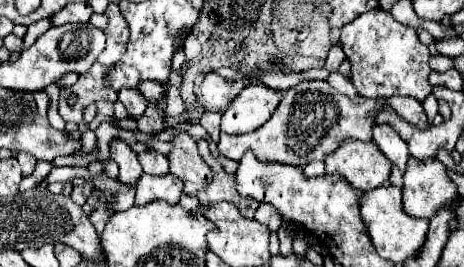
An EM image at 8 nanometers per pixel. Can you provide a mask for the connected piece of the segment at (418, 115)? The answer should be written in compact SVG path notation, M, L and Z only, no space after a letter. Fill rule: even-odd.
M397 95L397 97L391 97L389 103L395 107L395 111L407 119L409 123L417 125L419 129L429 129L429 121L427 121L427 115L425 115L425 109L421 105L421 101L413 99L413 97L403 97L403 95Z

